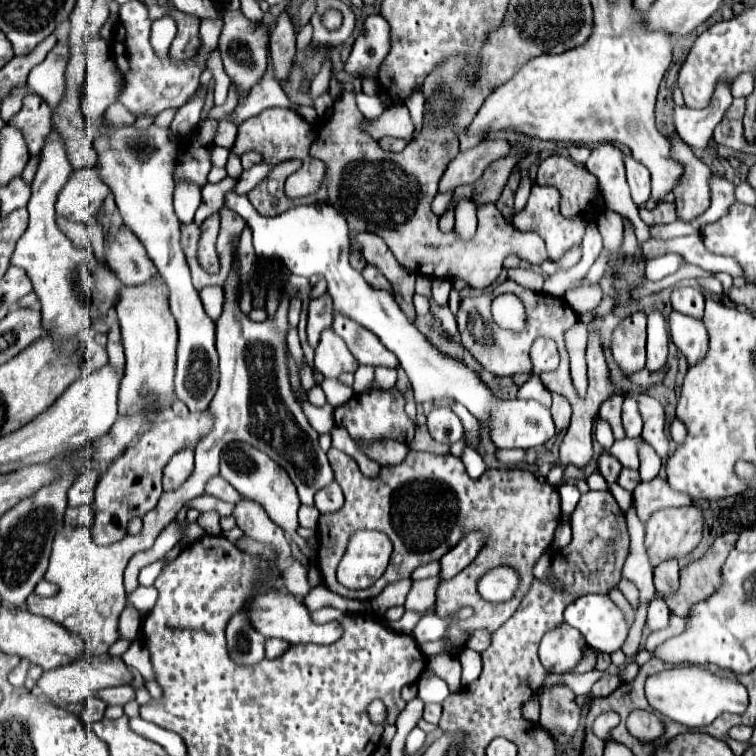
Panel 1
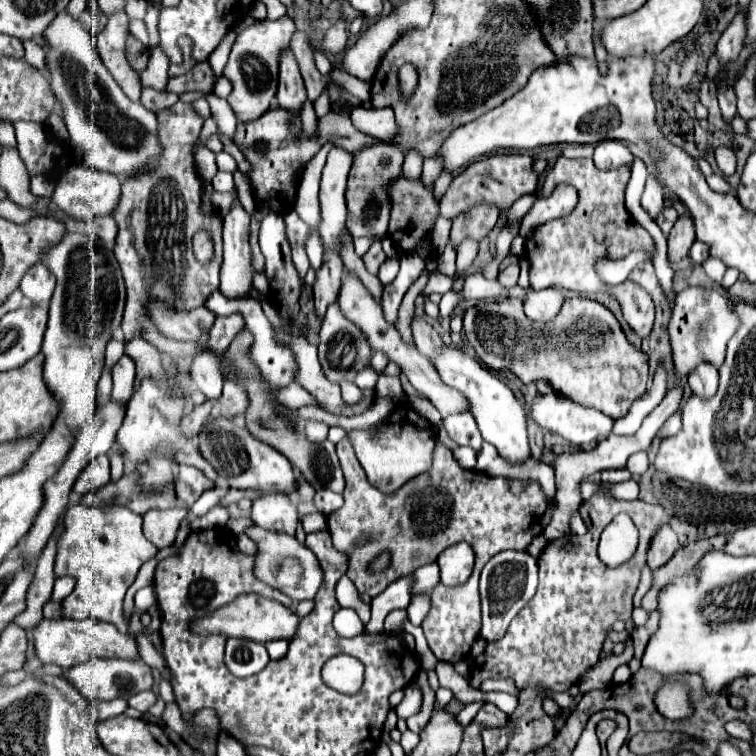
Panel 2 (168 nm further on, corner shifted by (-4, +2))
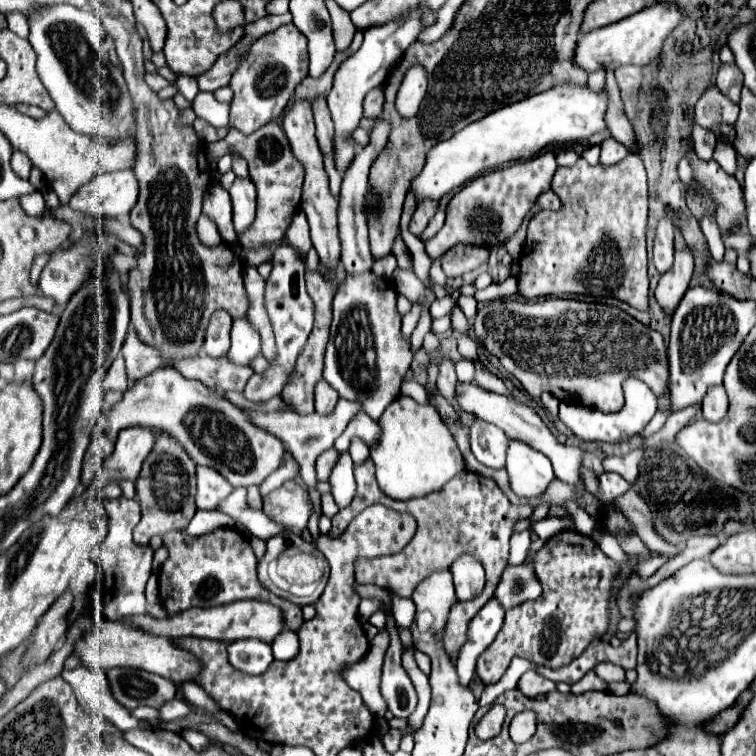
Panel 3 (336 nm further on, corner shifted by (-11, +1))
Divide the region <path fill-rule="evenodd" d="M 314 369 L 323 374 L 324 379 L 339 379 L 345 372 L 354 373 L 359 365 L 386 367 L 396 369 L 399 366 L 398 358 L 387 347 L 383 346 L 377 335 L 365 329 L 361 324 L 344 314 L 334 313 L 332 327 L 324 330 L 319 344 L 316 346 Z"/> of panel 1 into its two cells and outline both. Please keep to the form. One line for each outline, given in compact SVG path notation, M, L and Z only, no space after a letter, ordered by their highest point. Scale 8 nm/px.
M335 312L332 327L333 331L345 341L345 345L358 360L359 365L398 368L399 361L393 352L383 346L377 335L365 329L352 318Z
M333 327L321 334L315 357L314 369L321 372L324 379L339 379L345 372L354 373L359 366L358 360L349 351L345 341L333 331Z

